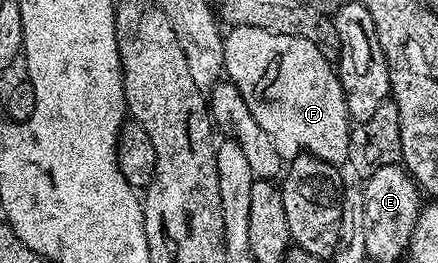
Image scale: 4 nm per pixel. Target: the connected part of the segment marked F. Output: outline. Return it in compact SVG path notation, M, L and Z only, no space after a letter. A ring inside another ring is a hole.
M235 26L232 27L231 33L228 35L225 44L225 74L228 81L235 84L235 88L239 88L239 92L243 96L243 100L247 104L247 108L251 112L251 116L255 116L255 120L259 120L259 128L263 128L263 132L267 132L267 136L271 136L271 144L275 144L275 152L279 152L282 160L292 160L299 154L313 154L316 158L323 159L324 162L341 164L349 157L349 131L351 129L351 119L347 112L347 104L343 96L343 88L341 81L337 78L337 72L334 63L323 56L323 52L315 44L311 44L311 40L303 40L295 36L283 36L275 32L267 32L263 28L255 28L254 26Z

